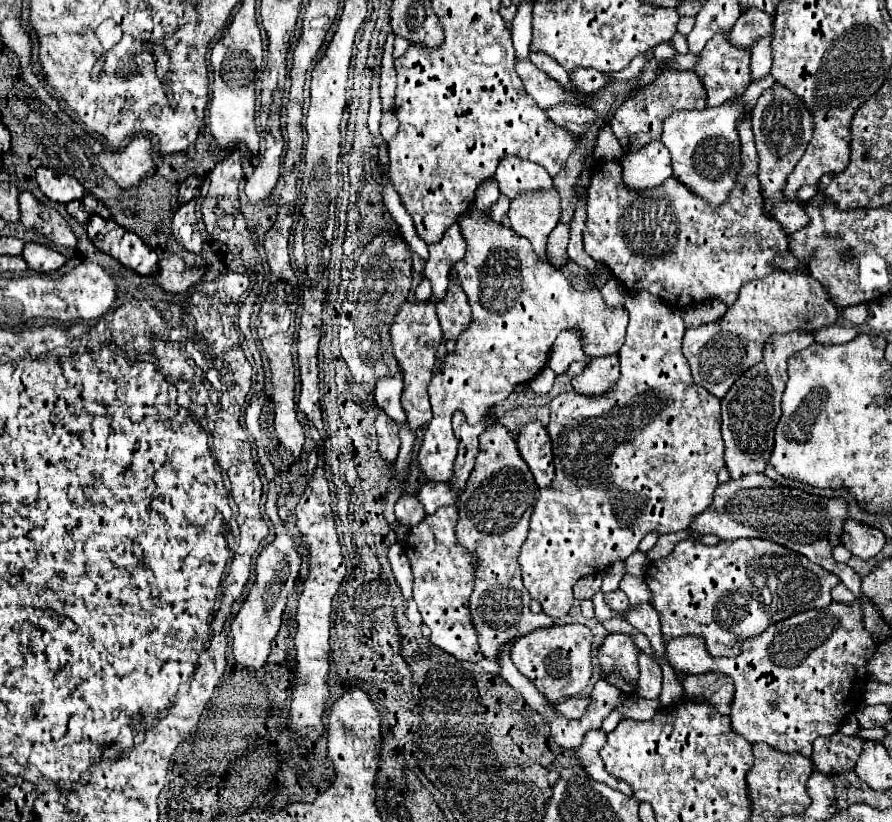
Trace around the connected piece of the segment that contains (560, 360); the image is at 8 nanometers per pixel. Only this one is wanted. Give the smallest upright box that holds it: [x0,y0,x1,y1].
[548,328,588,374]

